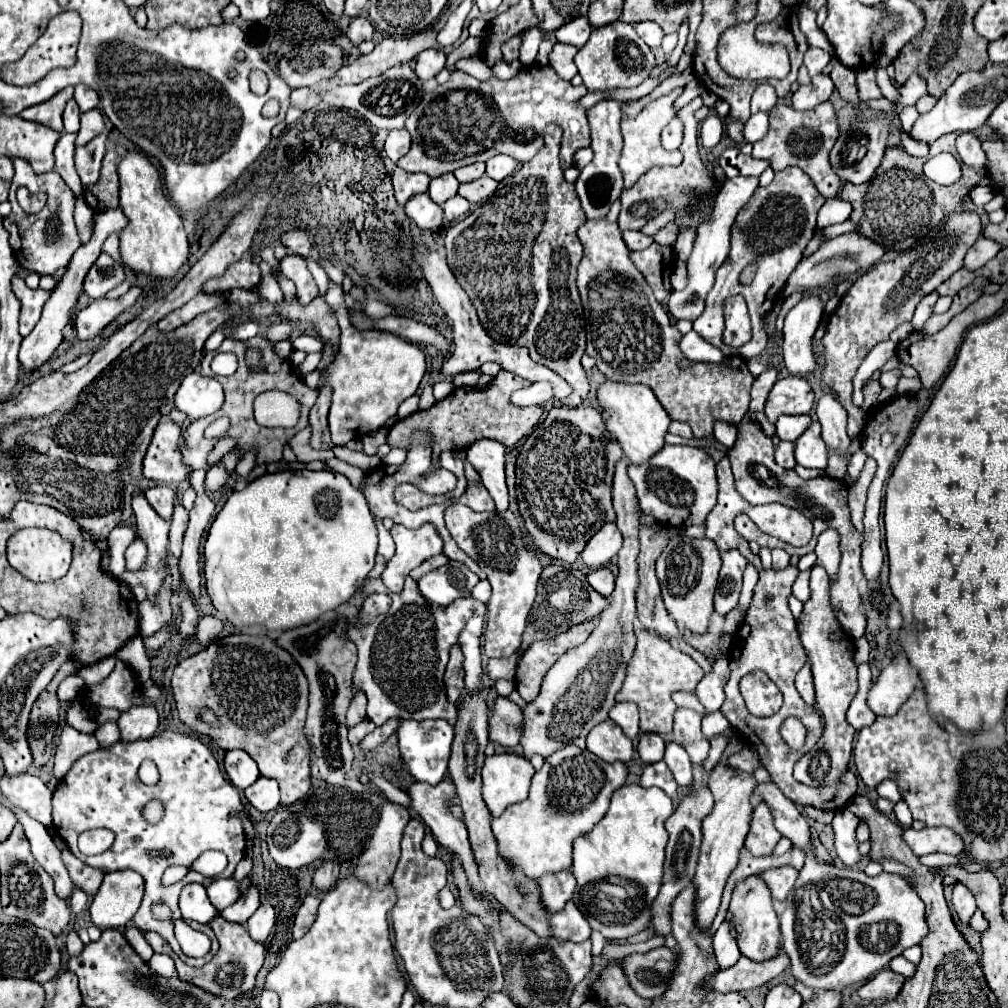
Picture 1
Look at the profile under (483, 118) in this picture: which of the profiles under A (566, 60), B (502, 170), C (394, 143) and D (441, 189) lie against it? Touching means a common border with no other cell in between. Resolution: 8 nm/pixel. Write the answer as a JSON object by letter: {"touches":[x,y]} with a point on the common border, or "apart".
{"A":{"touches":[557,73]},"B":{"touches":[505,154]},"C":{"touches":[410,146]},"D":{"touches":[441,174]}}

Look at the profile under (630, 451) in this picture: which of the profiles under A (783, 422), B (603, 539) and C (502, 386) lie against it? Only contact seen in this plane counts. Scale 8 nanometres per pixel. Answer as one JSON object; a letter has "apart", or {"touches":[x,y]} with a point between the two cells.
{"A":"apart","B":"apart","C":"apart"}

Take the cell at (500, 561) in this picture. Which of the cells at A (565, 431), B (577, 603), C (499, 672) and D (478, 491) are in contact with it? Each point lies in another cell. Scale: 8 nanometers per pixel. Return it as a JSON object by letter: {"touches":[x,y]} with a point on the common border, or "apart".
{"A":{"touches":[536,550]},"B":{"touches":[530,610]},"C":{"touches":[505,657]},"D":{"touches":[472,508]}}

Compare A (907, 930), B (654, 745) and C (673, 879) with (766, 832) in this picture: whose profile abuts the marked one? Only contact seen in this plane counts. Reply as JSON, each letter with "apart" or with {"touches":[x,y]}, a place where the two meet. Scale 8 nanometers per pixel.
{"A":{"touches":[772,816]},"B":"apart","C":"apart"}

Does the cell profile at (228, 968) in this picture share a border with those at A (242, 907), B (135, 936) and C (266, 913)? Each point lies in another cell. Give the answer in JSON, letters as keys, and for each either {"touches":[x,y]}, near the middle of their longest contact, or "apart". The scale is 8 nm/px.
{"A":{"touches":[231,921]},"B":{"touches":[148,943]},"C":{"touches":[251,937]}}

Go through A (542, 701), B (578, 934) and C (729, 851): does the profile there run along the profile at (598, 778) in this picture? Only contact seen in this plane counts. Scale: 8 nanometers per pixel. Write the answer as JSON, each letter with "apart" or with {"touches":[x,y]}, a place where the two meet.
{"A":{"touches":[566,746]},"B":{"touches":[561,909]},"C":"apart"}

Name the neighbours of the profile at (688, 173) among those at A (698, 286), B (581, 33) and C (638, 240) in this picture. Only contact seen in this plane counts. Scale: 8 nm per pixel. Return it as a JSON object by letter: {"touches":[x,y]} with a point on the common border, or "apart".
{"A":{"touches":[712,202]},"B":"apart","C":{"touches":[631,229]}}

